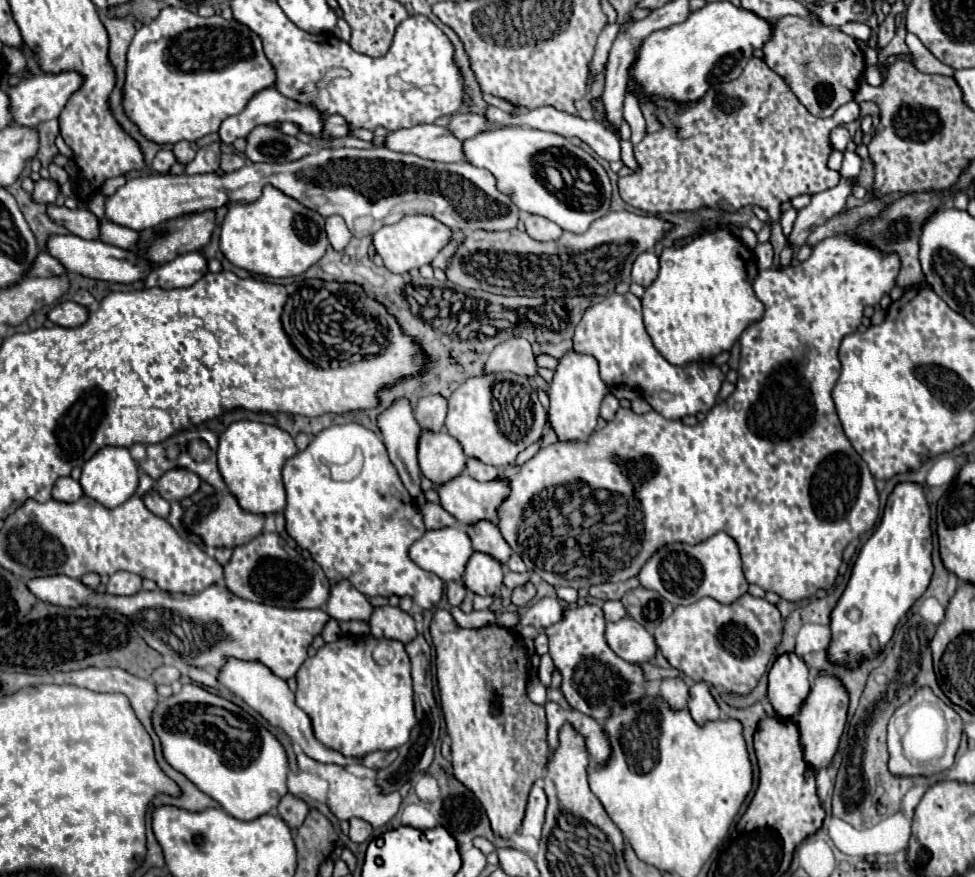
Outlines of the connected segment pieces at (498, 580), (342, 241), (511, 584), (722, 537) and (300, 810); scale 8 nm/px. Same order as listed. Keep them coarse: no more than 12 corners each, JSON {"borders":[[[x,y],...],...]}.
{"borders":[[[474,552],[464,586],[478,596],[496,594],[504,570],[488,554]],[[340,216],[326,218],[332,248],[344,252],[352,238]],[[508,572],[504,576],[504,586],[516,588],[532,580],[530,572],[516,574]],[[726,532],[676,542],[638,580],[674,606],[704,596],[732,604],[748,592]],[[286,794],[276,810],[292,834],[304,822],[308,806]]]}

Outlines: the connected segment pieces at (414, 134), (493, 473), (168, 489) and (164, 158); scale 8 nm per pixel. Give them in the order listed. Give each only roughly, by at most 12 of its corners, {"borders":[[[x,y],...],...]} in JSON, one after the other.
{"borders":[[[436,124],[390,132],[386,146],[436,162],[464,160],[462,140]],[[468,460],[466,472],[480,482],[496,480],[498,470],[482,464]],[[184,468],[166,472],[156,484],[168,502],[192,496],[202,480]],[[160,150],[152,170],[166,174],[176,164],[172,150]]]}

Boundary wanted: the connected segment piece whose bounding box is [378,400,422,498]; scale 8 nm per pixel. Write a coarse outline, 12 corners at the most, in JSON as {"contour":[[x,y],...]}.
{"contour":[[408,400],[378,416],[406,490],[420,490],[420,426]]}

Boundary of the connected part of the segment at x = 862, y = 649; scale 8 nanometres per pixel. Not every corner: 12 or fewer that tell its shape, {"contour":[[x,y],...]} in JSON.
{"contour":[[898,484],[830,614],[828,662],[876,658],[926,592],[932,534]]}

